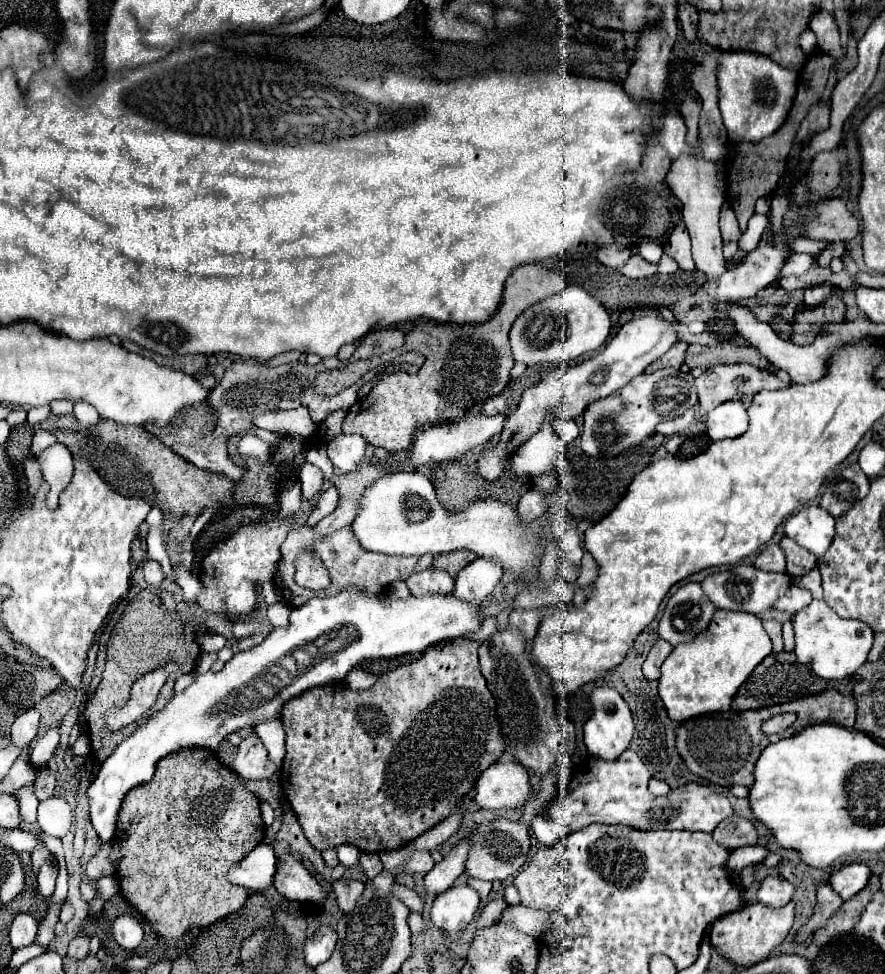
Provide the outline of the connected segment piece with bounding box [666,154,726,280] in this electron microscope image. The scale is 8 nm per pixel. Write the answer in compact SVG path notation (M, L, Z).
M682 154L676 158L670 166L668 178L666 178L672 194L682 202L682 214L684 214L684 224L690 232L692 238L692 256L696 262L696 270L706 276L706 280L718 278L724 274L726 260L722 256L722 238L720 238L720 206L724 204L724 198L720 196L716 188L716 164L708 162L700 156L692 154Z

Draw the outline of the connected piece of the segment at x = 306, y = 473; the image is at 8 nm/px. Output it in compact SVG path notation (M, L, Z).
M304 464L302 470L300 470L300 484L302 484L302 496L304 498L310 498L310 496L316 496L322 488L322 470L316 468L314 464Z

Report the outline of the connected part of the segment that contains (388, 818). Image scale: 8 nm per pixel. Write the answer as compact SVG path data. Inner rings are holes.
M448 640L428 646L420 660L382 674L368 690L346 690L340 684L308 690L282 710L286 756L279 783L300 818L304 836L316 850L352 844L360 852L380 854L410 844L448 818L462 804L474 782L504 754L498 732L496 702L478 666L476 640Z

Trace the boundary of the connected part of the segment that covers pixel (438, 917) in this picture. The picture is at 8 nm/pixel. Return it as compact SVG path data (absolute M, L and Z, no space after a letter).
M458 884L448 888L448 892L436 896L430 910L430 920L444 932L460 932L472 922L478 904L478 892L472 890L468 884Z

